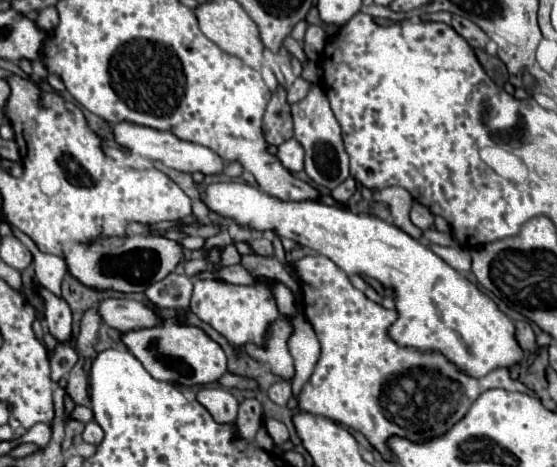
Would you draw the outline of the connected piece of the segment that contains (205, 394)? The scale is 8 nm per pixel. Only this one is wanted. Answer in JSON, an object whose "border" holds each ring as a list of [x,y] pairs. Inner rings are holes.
{"border":[[[200,389],[196,393],[198,403],[202,403],[212,417],[218,423],[234,423],[236,421],[236,411],[238,411],[238,401],[236,397],[226,391],[226,389]]]}

